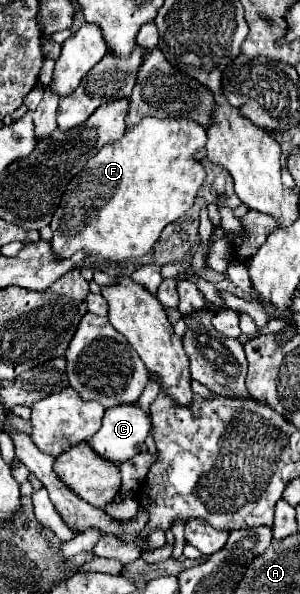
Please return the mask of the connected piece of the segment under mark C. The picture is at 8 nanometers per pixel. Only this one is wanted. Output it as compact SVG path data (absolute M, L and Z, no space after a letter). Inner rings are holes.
M137 403L115 405L105 411L101 429L89 439L89 445L105 459L123 463L139 453L151 431L151 417Z

